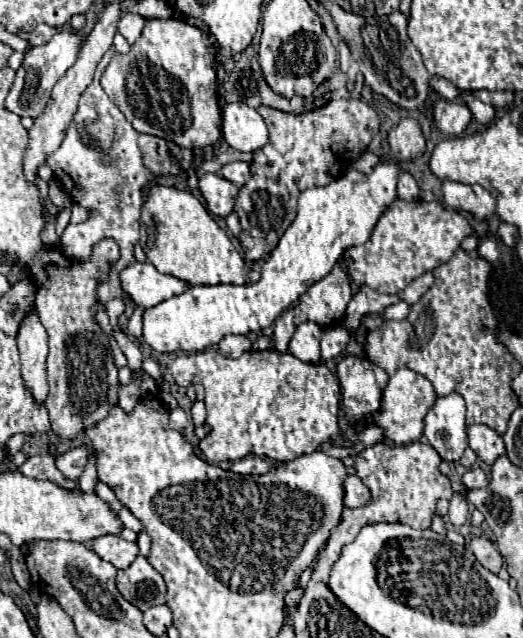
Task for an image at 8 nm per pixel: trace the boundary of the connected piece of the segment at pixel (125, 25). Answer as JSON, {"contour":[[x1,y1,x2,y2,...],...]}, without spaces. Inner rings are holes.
{"contour":[[125,16,119,22,119,34,129,42,135,44,143,32,145,26,145,18,143,16]]}

